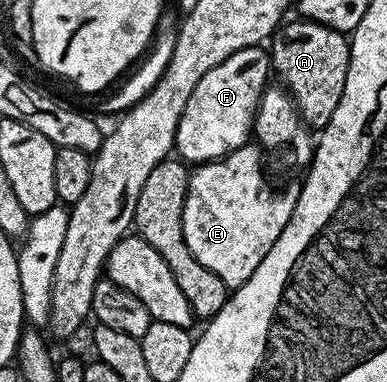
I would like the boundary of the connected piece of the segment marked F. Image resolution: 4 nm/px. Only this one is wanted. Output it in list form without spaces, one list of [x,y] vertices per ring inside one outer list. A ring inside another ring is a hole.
[[[263,46],[241,48],[229,56],[229,60],[221,60],[217,68],[209,68],[205,76],[201,76],[197,88],[193,88],[193,96],[189,96],[189,104],[185,104],[185,112],[181,112],[181,120],[177,124],[174,153],[188,164],[212,162],[224,158],[237,148],[248,145],[253,138],[255,111],[263,101],[263,92],[272,77],[271,55]]]

